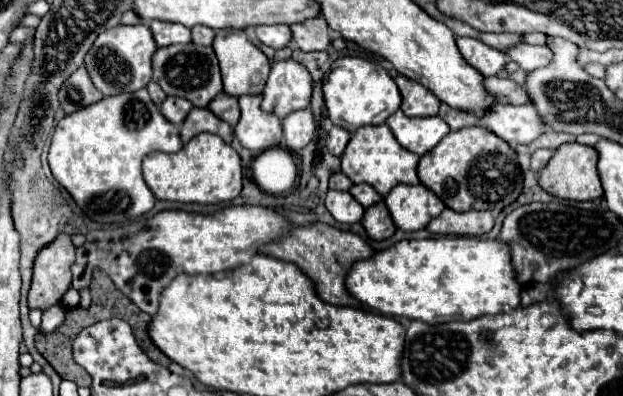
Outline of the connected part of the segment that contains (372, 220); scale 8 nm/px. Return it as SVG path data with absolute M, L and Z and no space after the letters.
M377 202L369 206L363 214L363 226L373 240L387 240L389 236L395 234L395 222L391 220L391 214L387 212L385 202Z

